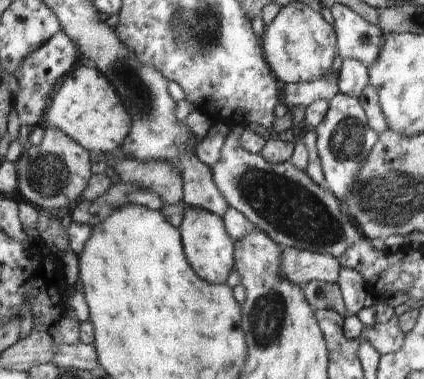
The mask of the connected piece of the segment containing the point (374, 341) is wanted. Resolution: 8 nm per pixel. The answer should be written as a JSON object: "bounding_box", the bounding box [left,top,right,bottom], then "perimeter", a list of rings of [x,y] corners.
{"bounding_box":[362,315,405,356],"perimeter":[[[393,315],[391,320],[386,323],[364,327],[362,333],[381,356],[397,352],[401,348],[405,336],[399,328],[397,315]]]}

